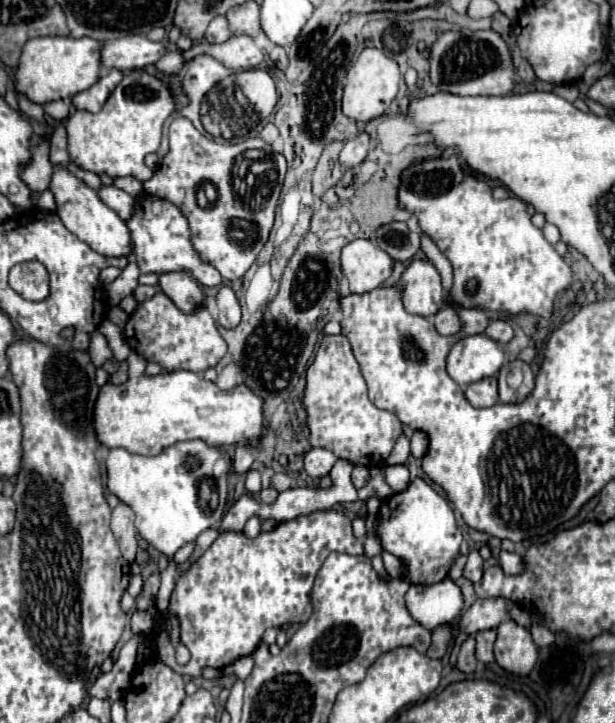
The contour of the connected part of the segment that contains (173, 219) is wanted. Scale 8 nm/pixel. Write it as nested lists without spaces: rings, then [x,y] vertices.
[[[151,194],[137,196],[135,198],[135,212],[127,220],[127,226],[133,236],[133,244],[135,244],[133,252],[137,256],[141,272],[155,272],[155,274],[187,272],[203,286],[223,284],[219,270],[213,264],[201,260],[197,250],[193,248],[189,222],[183,216],[183,212],[175,204],[171,204],[169,200],[163,200],[163,198],[151,196]]]

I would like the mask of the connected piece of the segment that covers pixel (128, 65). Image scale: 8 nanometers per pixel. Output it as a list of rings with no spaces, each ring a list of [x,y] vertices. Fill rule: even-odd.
[[[129,34],[125,38],[117,38],[113,42],[103,44],[103,66],[117,70],[135,70],[155,64],[161,56],[165,56],[167,46],[163,42],[153,42],[143,34]]]

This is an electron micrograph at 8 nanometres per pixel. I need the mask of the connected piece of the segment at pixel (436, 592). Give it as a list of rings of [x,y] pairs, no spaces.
[[[445,578],[439,584],[412,584],[409,594],[405,594],[405,602],[411,616],[427,630],[457,620],[465,604],[461,588],[451,578]]]

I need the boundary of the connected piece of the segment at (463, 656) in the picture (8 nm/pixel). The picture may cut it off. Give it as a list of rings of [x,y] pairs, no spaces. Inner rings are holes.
[[[469,636],[463,644],[461,644],[461,650],[459,650],[459,656],[457,656],[457,668],[461,672],[467,672],[471,674],[477,666],[477,658],[475,658],[475,638]]]

